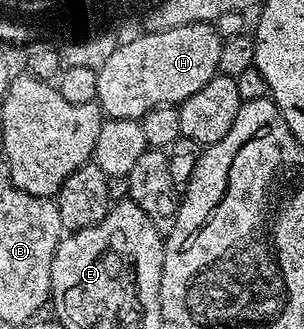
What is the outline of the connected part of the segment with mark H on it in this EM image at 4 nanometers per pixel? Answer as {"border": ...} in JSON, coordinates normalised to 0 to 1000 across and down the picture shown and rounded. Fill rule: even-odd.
{"border":[[[694,70],[592,76],[582,88],[533,91],[441,116],[411,137],[388,134],[375,164],[319,216],[316,304],[332,343],[375,365],[457,365],[500,328],[589,322],[625,286],[651,286],[678,249],[701,243],[724,216],[720,167],[730,164],[724,106]]]}

